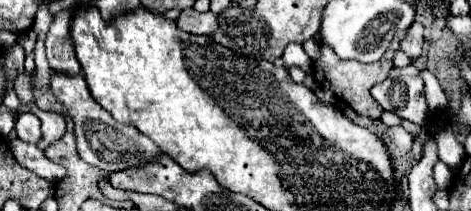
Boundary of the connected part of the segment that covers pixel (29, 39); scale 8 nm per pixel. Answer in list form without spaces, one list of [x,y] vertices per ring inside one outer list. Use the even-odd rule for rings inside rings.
[[[30,28],[30,30],[26,30],[26,34],[22,34],[20,36],[20,40],[18,40],[18,44],[24,48],[24,52],[26,52],[26,56],[34,50],[34,44],[36,44],[36,40],[38,40],[38,36],[36,36],[36,32]]]

